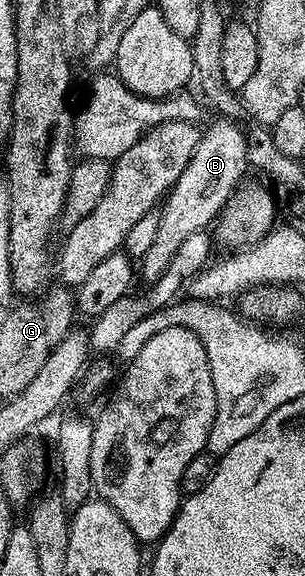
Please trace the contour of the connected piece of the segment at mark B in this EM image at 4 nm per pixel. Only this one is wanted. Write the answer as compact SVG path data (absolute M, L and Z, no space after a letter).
M215 118L207 129L202 129L197 150L193 150L193 158L189 158L189 166L181 170L181 178L177 178L158 211L160 225L157 227L157 238L141 259L141 276L147 282L154 282L161 278L161 274L165 274L165 270L179 252L181 242L185 242L189 234L197 234L214 225L219 213L226 206L227 199L244 179L243 171L247 172L249 168L246 160L247 132L239 127L234 120Z

